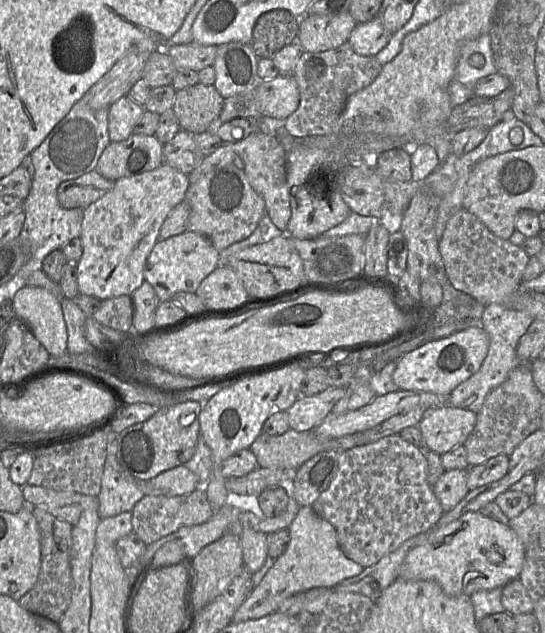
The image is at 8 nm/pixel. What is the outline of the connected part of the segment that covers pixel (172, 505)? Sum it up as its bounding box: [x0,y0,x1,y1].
[132,490,214,544]

